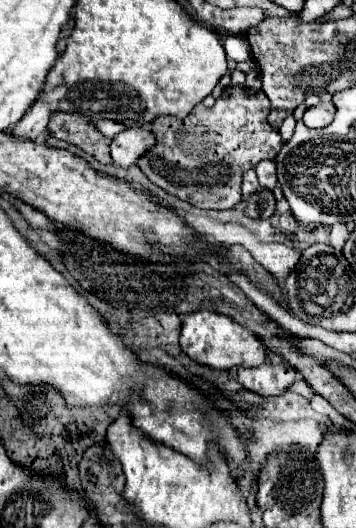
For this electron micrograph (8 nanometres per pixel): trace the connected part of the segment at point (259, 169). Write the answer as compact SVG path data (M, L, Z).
M264 160L256 166L256 174L258 174L258 182L260 186L272 190L276 186L276 164L272 160Z

